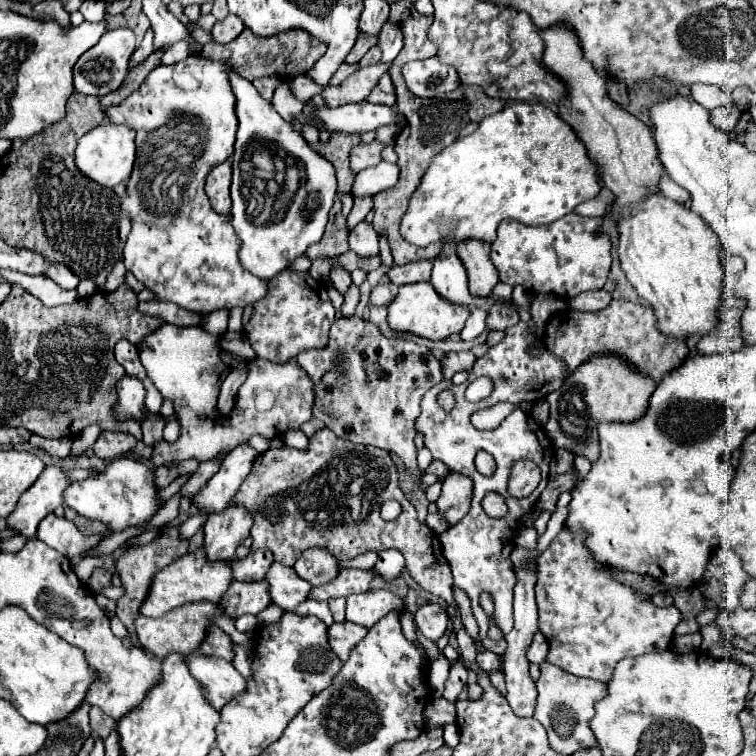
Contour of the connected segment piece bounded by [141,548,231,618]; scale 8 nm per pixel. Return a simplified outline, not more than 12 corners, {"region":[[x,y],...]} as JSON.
{"region":[[205,550],[157,570],[141,604],[155,618],[187,602],[217,604],[229,562]]}

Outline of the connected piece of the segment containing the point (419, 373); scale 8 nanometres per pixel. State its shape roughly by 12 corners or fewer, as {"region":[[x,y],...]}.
{"region":[[339,316],[297,364],[313,416],[421,480],[415,420],[441,362]]}

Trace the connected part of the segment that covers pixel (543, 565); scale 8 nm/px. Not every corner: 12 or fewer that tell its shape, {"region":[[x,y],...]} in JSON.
{"region":[[563,528],[535,584],[547,662],[607,682],[683,614],[639,600]]}

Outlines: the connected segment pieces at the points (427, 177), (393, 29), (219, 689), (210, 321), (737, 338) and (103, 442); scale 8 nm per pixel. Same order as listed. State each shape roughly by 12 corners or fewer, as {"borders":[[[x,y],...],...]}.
{"borders":[[[513,102],[431,160],[415,246],[551,224],[597,192],[573,128]],[[385,24],[379,32],[381,62],[391,62],[403,48],[401,28]],[[189,654],[185,664],[205,700],[221,710],[245,690],[223,658]],[[229,310],[205,316],[201,326],[213,334],[227,332]],[[745,300],[721,304],[719,326],[697,342],[699,354],[743,346]],[[101,432],[93,452],[115,460],[137,440],[123,432]]]}

